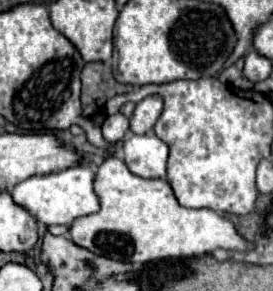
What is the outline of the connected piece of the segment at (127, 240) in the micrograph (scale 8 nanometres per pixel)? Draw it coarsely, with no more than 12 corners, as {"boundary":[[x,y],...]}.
{"boundary":[[118,158],[94,176],[100,210],[68,236],[152,262],[250,248],[230,220],[178,206],[166,180]]}

